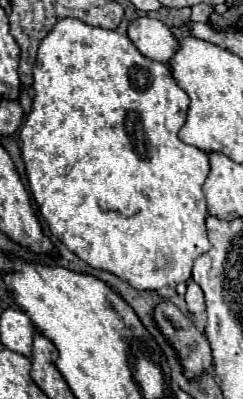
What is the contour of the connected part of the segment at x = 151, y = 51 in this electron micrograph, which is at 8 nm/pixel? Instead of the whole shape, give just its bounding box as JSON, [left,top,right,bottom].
[129,18,177,66]

